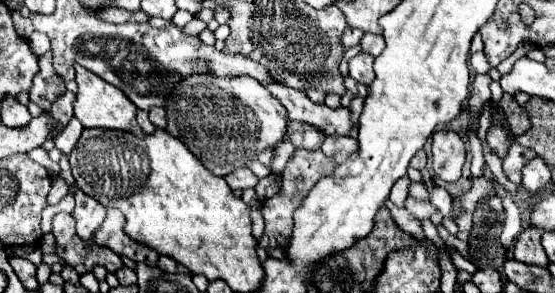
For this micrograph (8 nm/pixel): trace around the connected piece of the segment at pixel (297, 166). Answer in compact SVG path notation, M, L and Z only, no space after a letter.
M296 150L292 160L286 164L284 172L282 172L282 186L280 186L280 192L268 200L262 202L262 216L264 216L264 222L266 222L266 228L264 228L264 236L262 236L262 248L280 248L288 242L290 234L292 234L292 212L302 204L302 200L306 198L306 194L312 190L312 186L328 172L332 172L332 168L336 166L334 160L326 158L320 150Z

